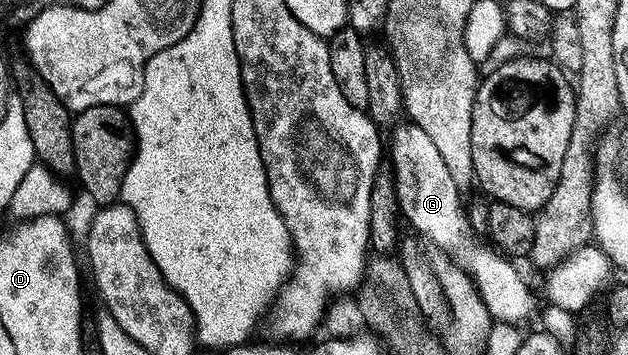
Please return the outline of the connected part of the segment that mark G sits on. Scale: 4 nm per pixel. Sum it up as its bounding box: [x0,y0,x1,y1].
[389,122,535,325]

